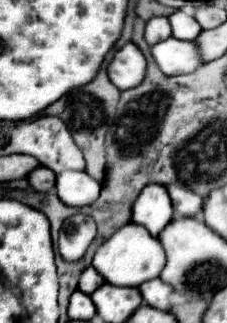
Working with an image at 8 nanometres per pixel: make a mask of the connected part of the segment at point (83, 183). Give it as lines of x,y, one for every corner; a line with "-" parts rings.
63,171
61,175
57,175
55,187
59,199
71,207
91,205
101,191
101,185
85,171

